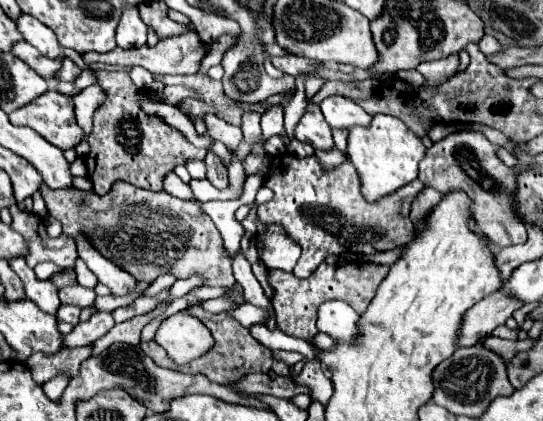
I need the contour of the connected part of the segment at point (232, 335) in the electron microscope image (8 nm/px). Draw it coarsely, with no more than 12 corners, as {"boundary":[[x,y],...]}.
{"boundary":[[190,310],[214,334],[212,352],[176,366],[156,342],[140,348],[158,366],[228,384],[250,372],[290,374],[228,314]]}

